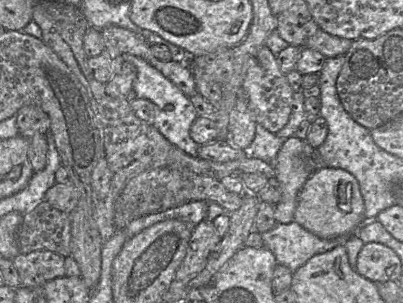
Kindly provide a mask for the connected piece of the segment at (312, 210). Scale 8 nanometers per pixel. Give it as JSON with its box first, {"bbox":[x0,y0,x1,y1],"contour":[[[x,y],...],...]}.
{"bbox":[294,166,365,239],"contour":[[[318,166],[306,181],[294,212],[294,220],[299,225],[322,239],[351,234],[365,219],[364,201],[356,178],[343,169],[325,166]]]}

